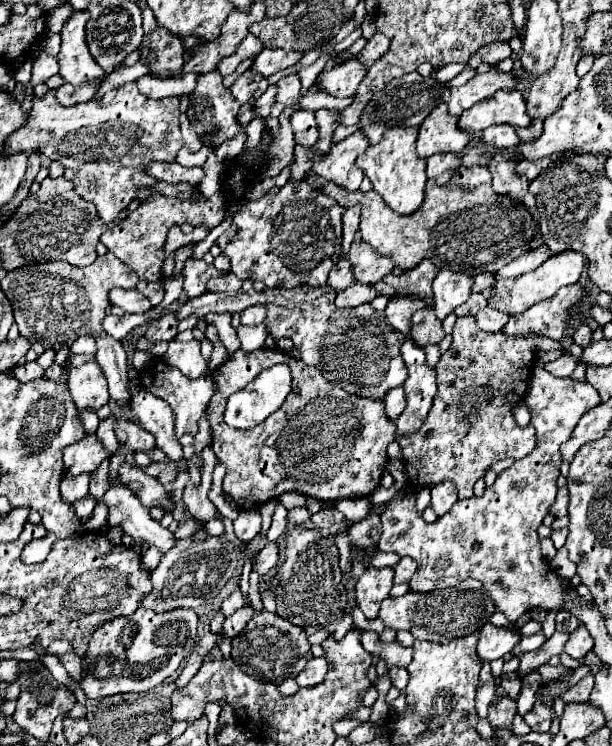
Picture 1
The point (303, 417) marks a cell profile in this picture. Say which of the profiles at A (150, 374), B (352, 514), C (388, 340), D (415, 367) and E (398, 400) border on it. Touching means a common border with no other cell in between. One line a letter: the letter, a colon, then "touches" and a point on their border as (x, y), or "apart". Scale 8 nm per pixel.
A: touches (213, 391)
B: touches (349, 498)
C: touches (336, 384)
D: touches (395, 429)
E: touches (386, 413)

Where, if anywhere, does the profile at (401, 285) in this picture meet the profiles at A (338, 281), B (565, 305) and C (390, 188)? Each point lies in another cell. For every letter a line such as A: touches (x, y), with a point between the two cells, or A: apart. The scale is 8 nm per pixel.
A: apart
B: apart
C: apart

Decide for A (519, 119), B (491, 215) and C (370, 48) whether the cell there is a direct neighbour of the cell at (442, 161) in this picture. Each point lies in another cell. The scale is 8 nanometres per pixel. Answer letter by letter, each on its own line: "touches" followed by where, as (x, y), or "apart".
A: apart
B: touches (445, 183)
C: apart

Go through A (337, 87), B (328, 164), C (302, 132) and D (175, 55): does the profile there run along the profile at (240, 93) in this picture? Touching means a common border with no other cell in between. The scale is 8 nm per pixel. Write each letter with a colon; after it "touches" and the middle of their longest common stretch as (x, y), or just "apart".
A: apart
B: apart
C: apart
D: apart

